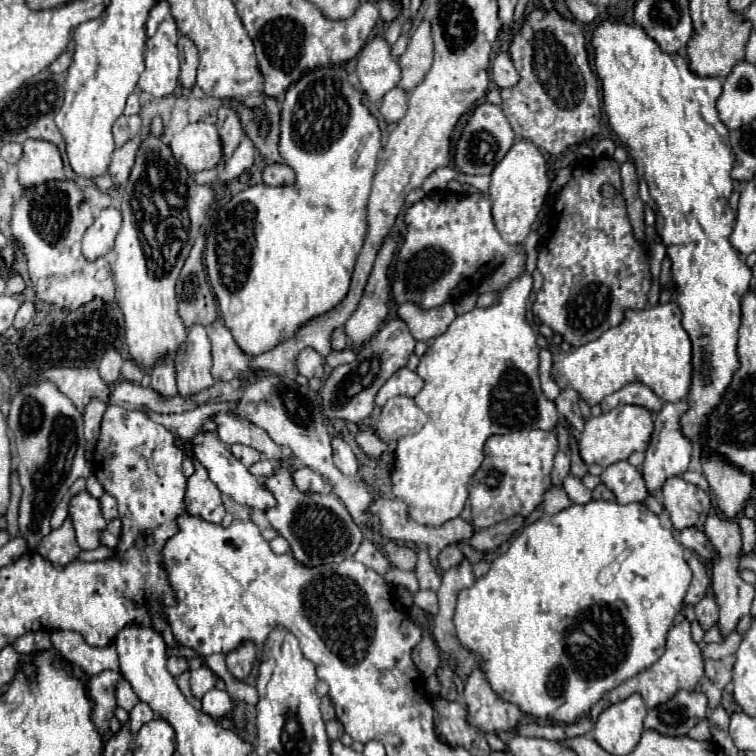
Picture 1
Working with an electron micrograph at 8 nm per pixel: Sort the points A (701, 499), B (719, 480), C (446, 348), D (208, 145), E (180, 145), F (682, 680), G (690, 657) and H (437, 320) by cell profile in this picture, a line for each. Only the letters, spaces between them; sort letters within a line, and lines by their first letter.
A
B
C
D E
F G
H

